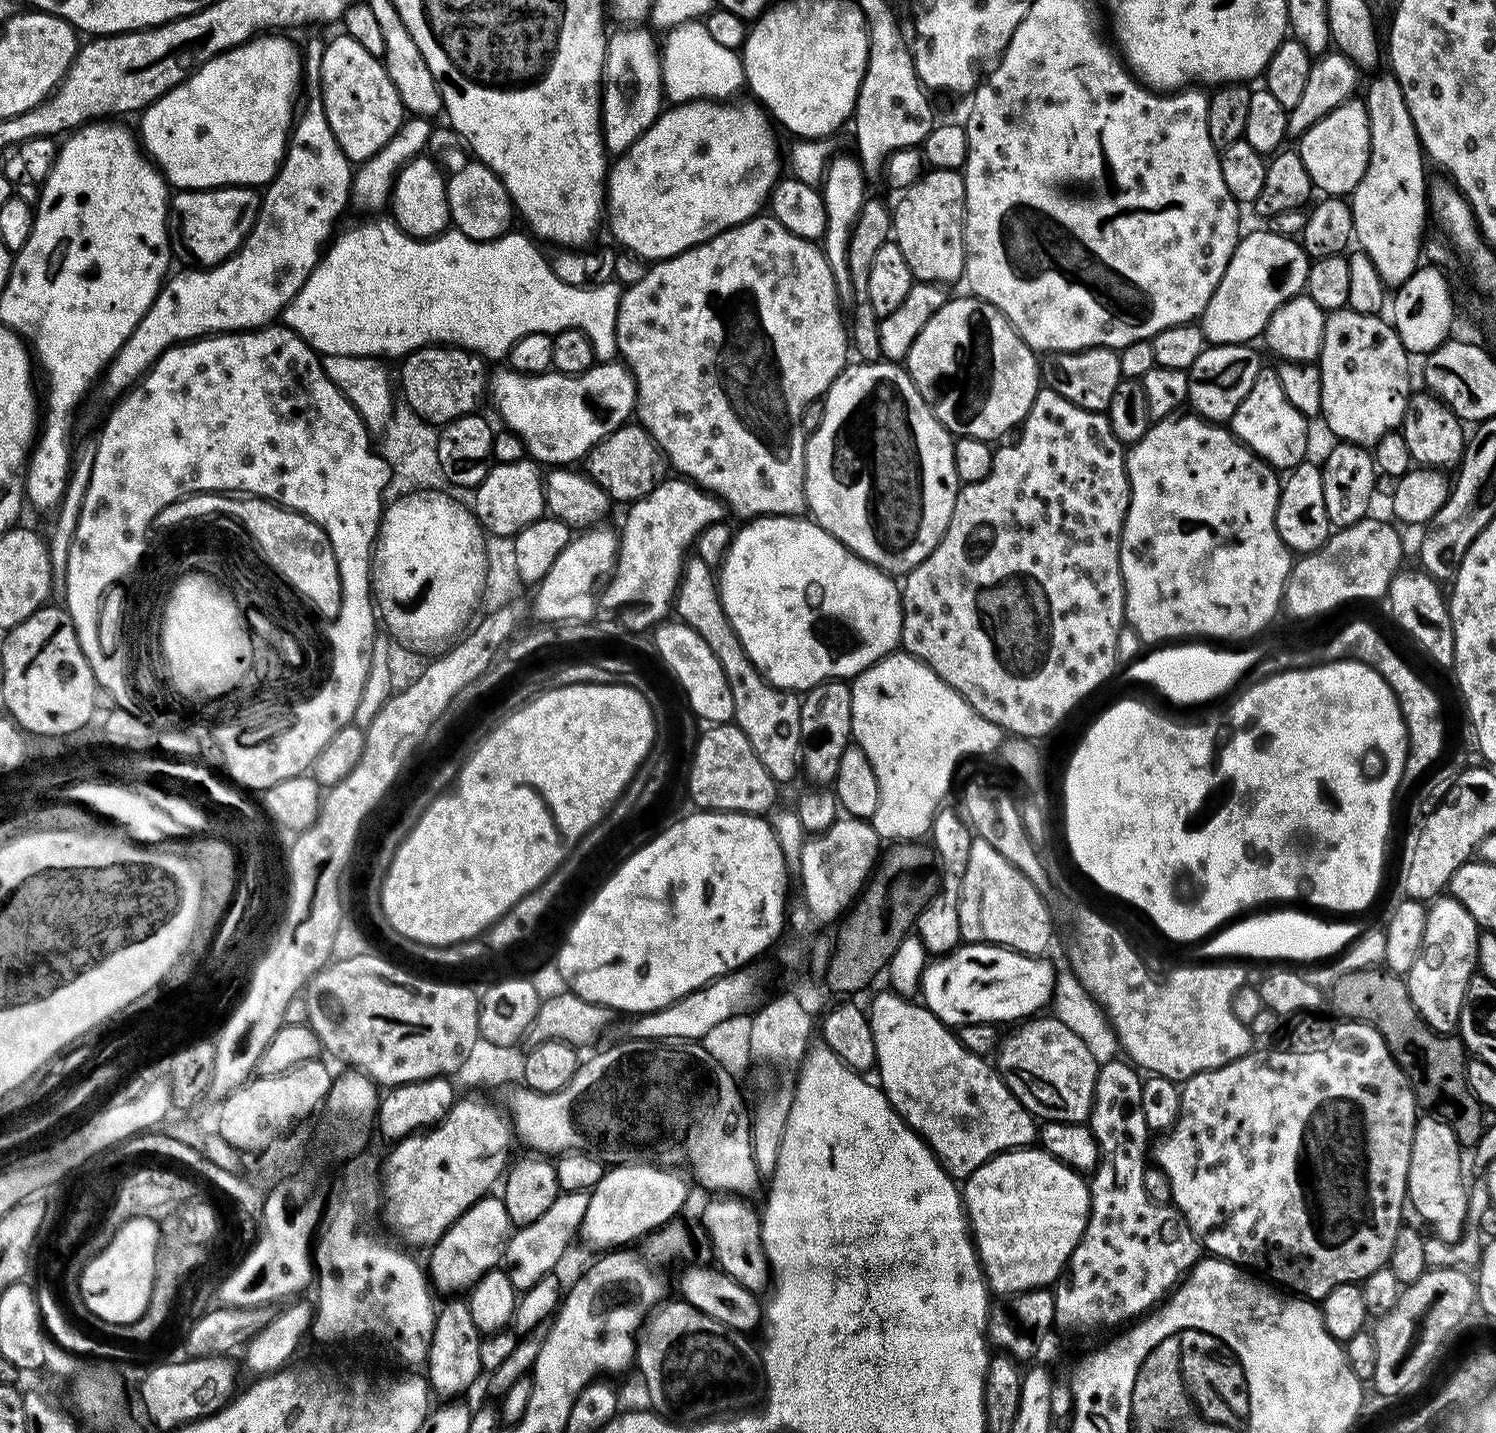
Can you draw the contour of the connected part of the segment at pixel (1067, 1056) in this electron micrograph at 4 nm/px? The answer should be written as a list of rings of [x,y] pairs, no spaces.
[[[1040,1014],[1035,1018],[1025,1019],[1016,1029],[1018,1030],[1013,1036],[1008,1036],[1005,1040],[1003,1037],[999,1041],[994,1053],[994,1067],[1003,1078],[1004,1085],[1012,1091],[1014,1098],[1018,1098],[1018,1102],[1033,1118],[1039,1118],[1044,1122],[1053,1120],[1067,1124],[1085,1123],[1092,1113],[1098,1067],[1093,1055],[1090,1054],[1089,1047],[1082,1038],[1078,1038],[1069,1027],[1056,1020],[1052,1014]]]

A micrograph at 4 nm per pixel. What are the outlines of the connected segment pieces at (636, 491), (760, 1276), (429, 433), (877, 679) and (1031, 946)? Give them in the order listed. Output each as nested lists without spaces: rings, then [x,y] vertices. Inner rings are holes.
[[[634,422],[619,427],[606,436],[585,457],[585,473],[601,486],[611,501],[631,504],[640,500],[665,479],[668,463],[658,445],[645,429]]]
[[[720,1194],[704,1208],[700,1220],[704,1223],[704,1232],[712,1243],[712,1252],[716,1255],[715,1263],[724,1272],[733,1285],[745,1288],[748,1292],[760,1292],[769,1287],[770,1269],[768,1259],[764,1253],[764,1243],[760,1237],[761,1217],[748,1202],[741,1202],[736,1198],[729,1198]]]
[[[403,398],[395,399],[392,421],[389,423],[381,446],[382,455],[391,470],[391,477],[383,490],[381,499],[392,503],[406,494],[424,491],[426,488],[445,489],[446,476],[440,466],[437,446],[439,429],[414,412]]]
[[[897,650],[890,656],[883,656],[877,664],[872,664],[865,672],[851,681],[853,726],[852,740],[865,752],[877,778],[878,806],[871,816],[870,823],[884,842],[916,842],[927,837],[932,831],[932,820],[940,811],[956,767],[967,756],[988,756],[1005,743],[1006,733],[994,722],[982,718],[975,712],[930,666],[918,658]]]
[[[973,839],[959,900],[959,928],[963,941],[998,944],[1009,950],[1039,957],[1054,933],[1046,904],[1045,897],[1002,854],[998,854],[985,841]]]

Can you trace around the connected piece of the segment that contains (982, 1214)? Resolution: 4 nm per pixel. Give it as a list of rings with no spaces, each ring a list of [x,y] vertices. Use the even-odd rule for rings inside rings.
[[[1025,1146],[1010,1152],[999,1152],[978,1166],[978,1170],[963,1181],[962,1199],[989,1289],[993,1293],[1001,1292],[1001,1297],[1008,1298],[1013,1294],[1055,1285],[1061,1279],[1062,1269],[1086,1230],[1092,1194],[1089,1181],[1076,1169],[1066,1166],[1039,1146]]]

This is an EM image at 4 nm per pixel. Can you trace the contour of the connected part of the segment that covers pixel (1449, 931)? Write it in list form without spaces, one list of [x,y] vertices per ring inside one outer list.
[[[1441,894],[1427,905],[1420,952],[1407,972],[1406,983],[1418,1014],[1422,1014],[1435,1032],[1452,1034],[1457,1031],[1467,986],[1478,968],[1477,946],[1478,926],[1462,902],[1450,894]]]

